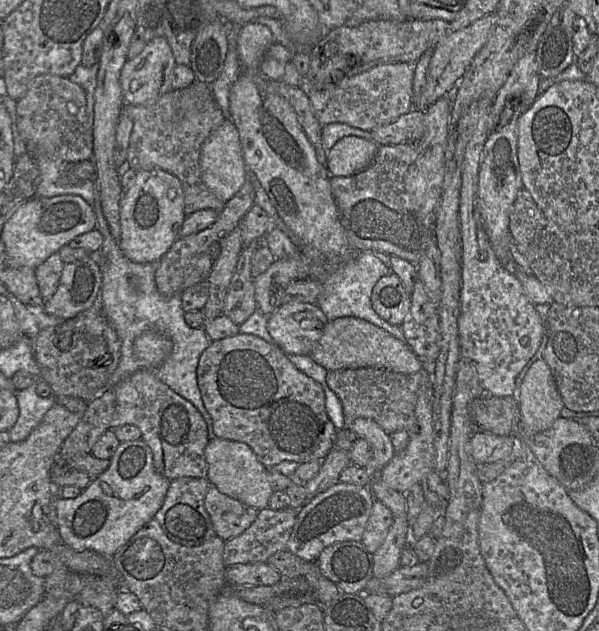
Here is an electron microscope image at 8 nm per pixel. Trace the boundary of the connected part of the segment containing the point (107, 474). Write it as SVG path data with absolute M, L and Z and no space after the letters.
M142 440L120 442L109 467L73 499L54 498L57 528L63 541L75 551L91 550L113 557L163 505L170 480L156 471L153 453Z

